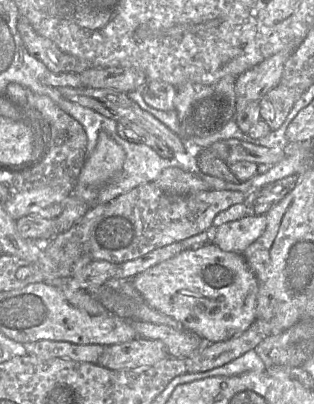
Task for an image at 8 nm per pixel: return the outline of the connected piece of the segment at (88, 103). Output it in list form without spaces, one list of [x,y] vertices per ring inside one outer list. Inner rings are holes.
[[[60,87],[61,95],[80,106],[90,108],[101,115],[118,120],[132,121],[161,139],[173,153],[187,151],[184,140],[166,125],[139,107],[127,94],[113,89],[94,89],[90,87]]]

